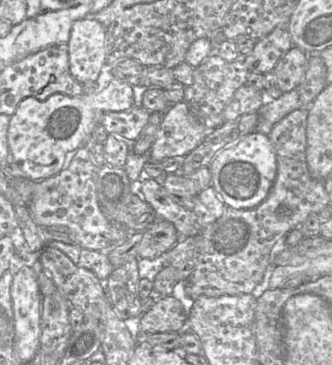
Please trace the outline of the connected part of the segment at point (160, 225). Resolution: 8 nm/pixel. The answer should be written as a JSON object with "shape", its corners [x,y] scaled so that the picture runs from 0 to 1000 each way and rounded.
{"shape":[[[473,600],[437,633],[416,679],[416,704],[464,710],[506,688],[536,660],[521,611]]]}

